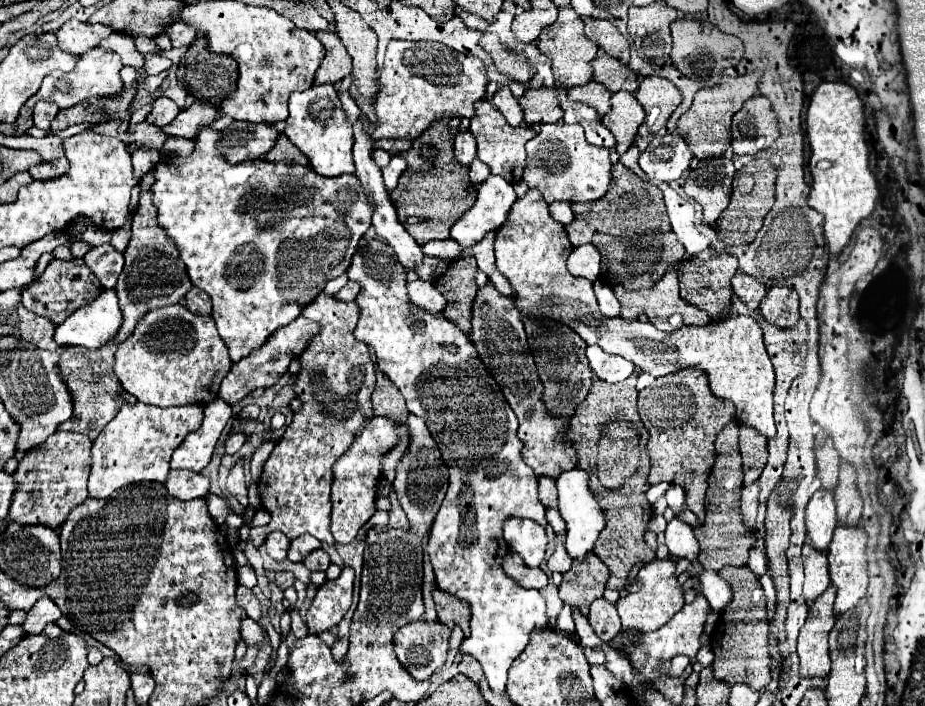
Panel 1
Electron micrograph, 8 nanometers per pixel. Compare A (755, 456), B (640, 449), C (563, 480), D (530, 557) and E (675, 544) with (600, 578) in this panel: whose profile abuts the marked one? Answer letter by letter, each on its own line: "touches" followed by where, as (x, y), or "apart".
A: apart
B: touches (605, 565)
C: touches (584, 557)
D: apart
E: apart

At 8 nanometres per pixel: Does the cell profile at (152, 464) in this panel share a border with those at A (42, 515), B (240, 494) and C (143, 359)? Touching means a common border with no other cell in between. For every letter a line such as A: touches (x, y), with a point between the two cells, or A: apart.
A: touches (90, 469)
B: apart
C: touches (170, 406)

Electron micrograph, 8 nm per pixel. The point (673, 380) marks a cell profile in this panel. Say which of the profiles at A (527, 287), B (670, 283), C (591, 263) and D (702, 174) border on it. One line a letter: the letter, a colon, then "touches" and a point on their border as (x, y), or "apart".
A: touches (692, 367)
B: apart
C: apart
D: apart

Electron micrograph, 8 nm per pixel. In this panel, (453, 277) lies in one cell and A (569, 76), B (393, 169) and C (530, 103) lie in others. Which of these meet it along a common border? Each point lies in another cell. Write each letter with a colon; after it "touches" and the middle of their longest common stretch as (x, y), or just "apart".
A: apart
B: apart
C: apart

